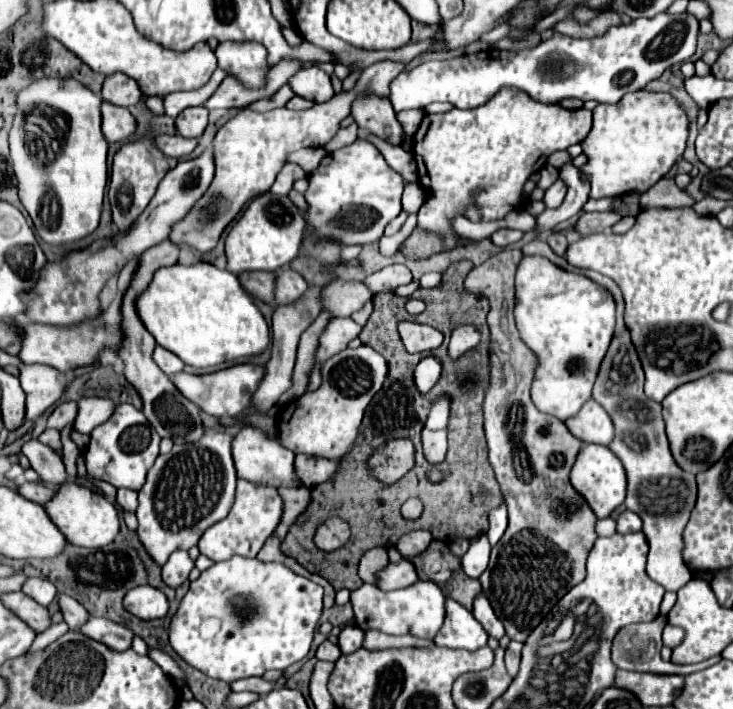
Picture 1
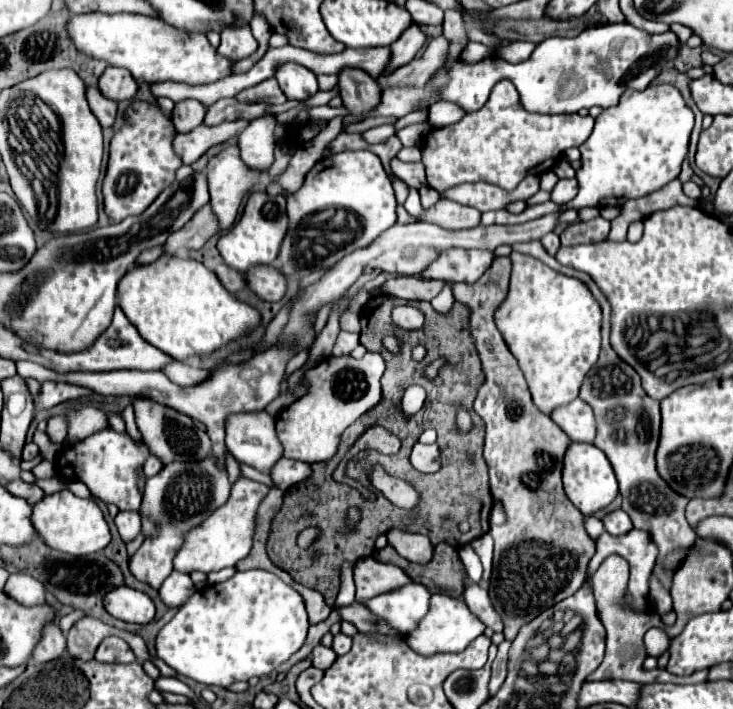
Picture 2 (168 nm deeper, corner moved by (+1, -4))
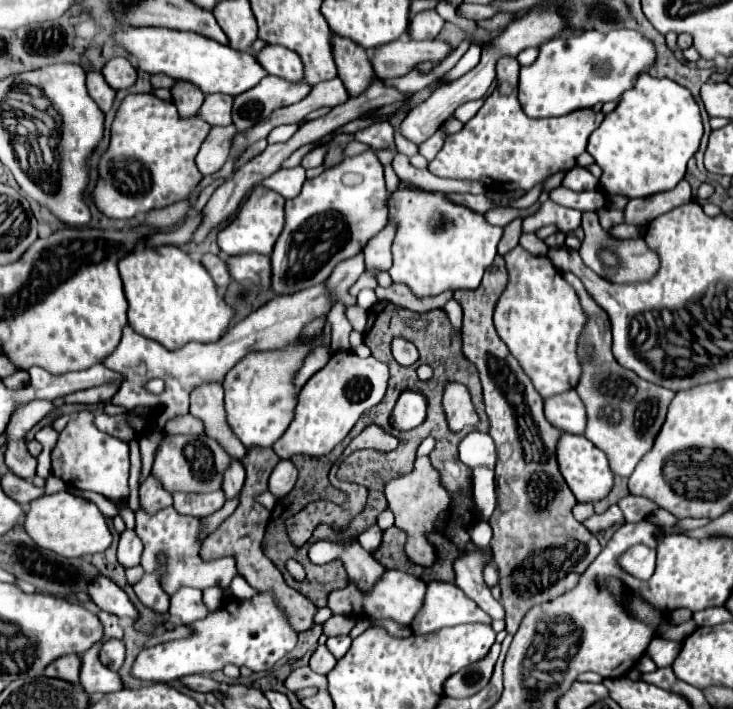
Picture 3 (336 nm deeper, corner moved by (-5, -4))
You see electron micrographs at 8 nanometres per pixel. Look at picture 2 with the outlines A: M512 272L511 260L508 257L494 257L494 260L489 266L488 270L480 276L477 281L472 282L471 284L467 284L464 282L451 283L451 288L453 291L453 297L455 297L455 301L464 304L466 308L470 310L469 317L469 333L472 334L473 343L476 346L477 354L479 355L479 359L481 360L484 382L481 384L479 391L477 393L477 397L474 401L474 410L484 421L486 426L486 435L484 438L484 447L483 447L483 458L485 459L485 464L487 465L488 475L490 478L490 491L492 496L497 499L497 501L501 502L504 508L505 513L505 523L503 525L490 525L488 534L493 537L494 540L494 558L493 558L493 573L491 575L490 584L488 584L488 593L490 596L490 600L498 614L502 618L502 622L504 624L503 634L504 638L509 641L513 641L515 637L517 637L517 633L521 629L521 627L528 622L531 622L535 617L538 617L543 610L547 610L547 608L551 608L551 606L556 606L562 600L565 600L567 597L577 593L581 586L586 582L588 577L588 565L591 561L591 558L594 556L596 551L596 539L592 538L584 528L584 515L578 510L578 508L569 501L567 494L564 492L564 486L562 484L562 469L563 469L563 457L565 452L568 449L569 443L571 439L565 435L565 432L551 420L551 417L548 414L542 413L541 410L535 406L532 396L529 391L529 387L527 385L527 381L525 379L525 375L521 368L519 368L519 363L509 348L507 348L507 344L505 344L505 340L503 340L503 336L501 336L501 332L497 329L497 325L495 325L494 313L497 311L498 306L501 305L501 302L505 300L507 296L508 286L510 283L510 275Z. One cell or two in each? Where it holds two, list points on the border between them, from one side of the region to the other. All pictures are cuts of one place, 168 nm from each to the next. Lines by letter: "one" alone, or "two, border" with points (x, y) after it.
A: one

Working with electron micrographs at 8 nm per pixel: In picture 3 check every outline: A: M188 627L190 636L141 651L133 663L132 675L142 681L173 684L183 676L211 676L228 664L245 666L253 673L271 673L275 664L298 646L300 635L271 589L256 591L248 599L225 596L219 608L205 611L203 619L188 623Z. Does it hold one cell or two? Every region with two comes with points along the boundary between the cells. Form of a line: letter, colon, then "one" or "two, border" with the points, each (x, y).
A: one

